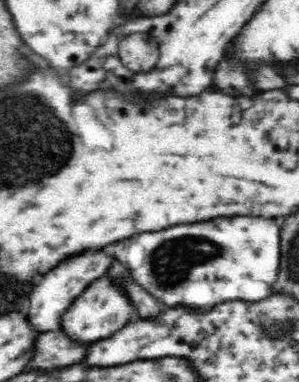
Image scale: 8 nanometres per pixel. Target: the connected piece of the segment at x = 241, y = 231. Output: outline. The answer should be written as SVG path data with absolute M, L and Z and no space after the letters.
M255 214L215 216L203 222L173 224L155 232L137 232L122 238L115 246L117 259L127 268L133 281L168 309L206 313L227 301L259 302L273 295L273 282L279 268L280 226L277 218Z

